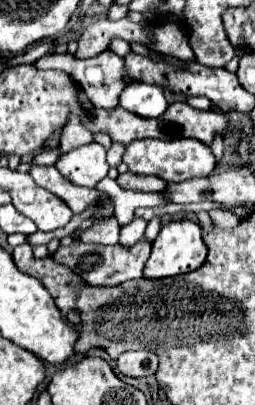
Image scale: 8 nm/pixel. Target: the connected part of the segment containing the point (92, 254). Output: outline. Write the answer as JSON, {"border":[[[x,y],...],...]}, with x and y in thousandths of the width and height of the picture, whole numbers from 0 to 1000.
{"border":[[[569,585],[545,590],[529,605],[490,610],[475,600],[459,605],[341,605],[318,595],[294,595],[278,610],[231,610],[208,630],[208,640],[239,654],[278,659],[294,674],[310,674],[349,704],[412,704],[412,709],[451,709],[475,704],[506,689],[545,689],[561,684],[561,659],[569,644],[584,640],[592,620],[592,595]]]}

